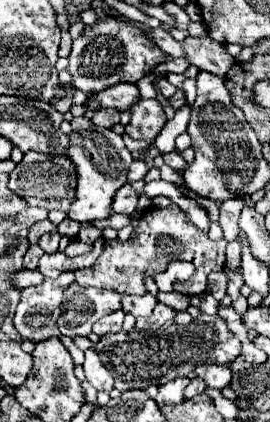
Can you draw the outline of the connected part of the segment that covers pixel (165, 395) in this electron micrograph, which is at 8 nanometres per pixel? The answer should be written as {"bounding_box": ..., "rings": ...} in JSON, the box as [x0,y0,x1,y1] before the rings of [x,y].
{"bounding_box":[156,378,190,406],"rings":[[[176,378],[176,380],[168,382],[168,384],[158,386],[158,396],[156,396],[158,406],[164,406],[164,404],[178,404],[178,402],[182,402],[182,400],[184,400],[184,398],[182,398],[182,390],[186,388],[188,382],[190,382],[188,378]]]}

